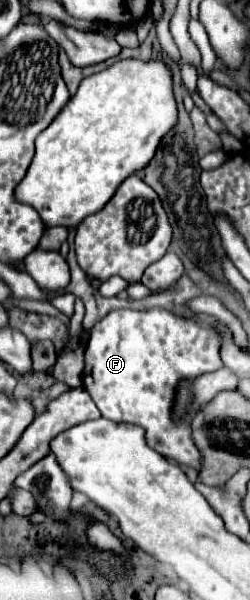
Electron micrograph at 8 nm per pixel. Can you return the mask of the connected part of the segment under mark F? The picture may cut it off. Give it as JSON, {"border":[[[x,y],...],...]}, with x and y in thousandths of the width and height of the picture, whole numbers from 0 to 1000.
{"border":[[[604,513],[604,517],[452,517],[436,520],[404,537],[388,537],[356,553],[356,570],[340,577],[340,620],[332,620],[332,640],[388,680],[404,683],[412,697],[452,703],[524,703],[580,713],[580,733],[612,750],[652,757],[660,763],[684,763],[716,773],[756,773],[780,783],[804,777],[804,760],[788,743],[764,733],[756,703],[796,687],[804,677],[788,677],[732,703],[692,707],[684,703],[684,680],[700,663],[700,643],[732,630],[780,630],[820,620],[876,617],[884,597],[876,597],[876,563],[852,550],[820,550],[788,543],[764,533],[692,527],[668,517]]]}

